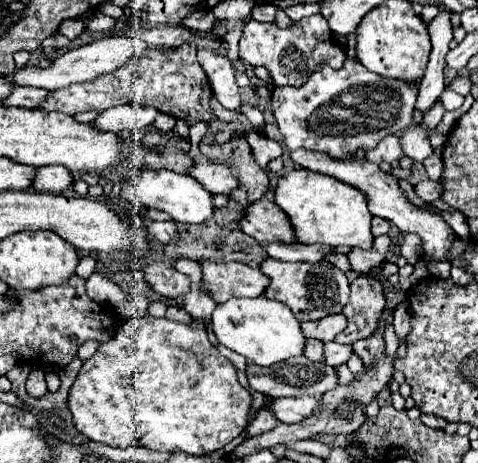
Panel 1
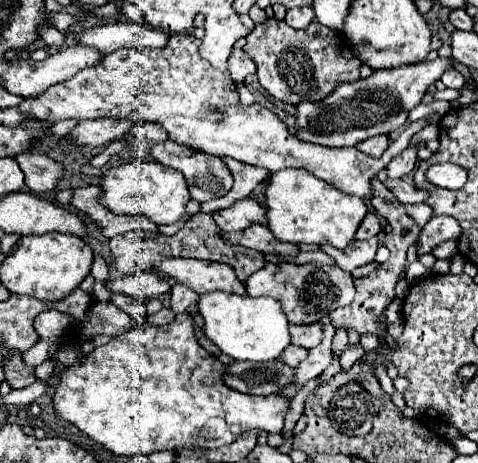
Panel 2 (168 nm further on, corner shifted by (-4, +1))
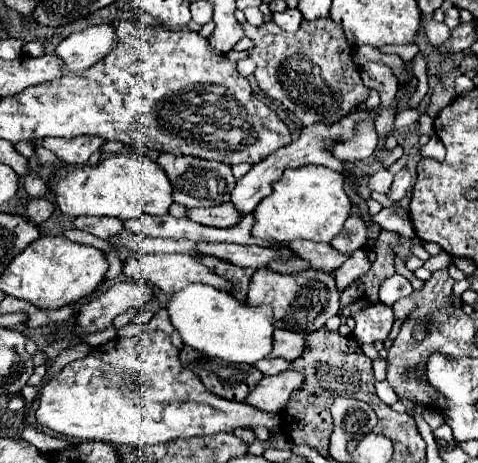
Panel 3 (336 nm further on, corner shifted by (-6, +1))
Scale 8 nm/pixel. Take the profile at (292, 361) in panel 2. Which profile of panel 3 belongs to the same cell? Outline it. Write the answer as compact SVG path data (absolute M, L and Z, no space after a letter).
M264 358L264 360L256 362L256 368L260 368L260 372L264 372L266 376L272 376L272 374L280 374L282 370L288 370L290 368L290 360L284 360L284 358Z

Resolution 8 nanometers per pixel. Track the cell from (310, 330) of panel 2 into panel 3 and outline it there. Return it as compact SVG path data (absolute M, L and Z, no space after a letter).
M276 330L272 356L296 360L304 352L304 342L306 342L304 334L298 334L298 332L292 332L292 330Z

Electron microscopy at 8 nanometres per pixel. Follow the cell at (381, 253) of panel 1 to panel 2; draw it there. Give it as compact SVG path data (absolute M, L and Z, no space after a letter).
M376 236L368 238L368 240L356 240L350 246L346 246L346 250L338 250L330 244L320 244L320 250L326 252L336 262L336 266L340 266L346 272L352 272L354 268L372 262L376 248L378 248Z

